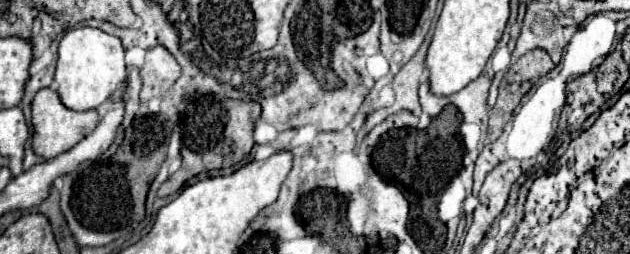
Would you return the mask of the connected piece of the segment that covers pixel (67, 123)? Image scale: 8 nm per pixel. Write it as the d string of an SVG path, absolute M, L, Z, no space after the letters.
M50 87L40 89L32 101L32 127L34 127L32 149L36 155L40 155L44 159L54 159L54 157L66 153L78 141L82 141L88 133L92 133L92 129L96 129L96 125L98 125L98 113L96 111L78 113L78 111L64 107L58 93Z

